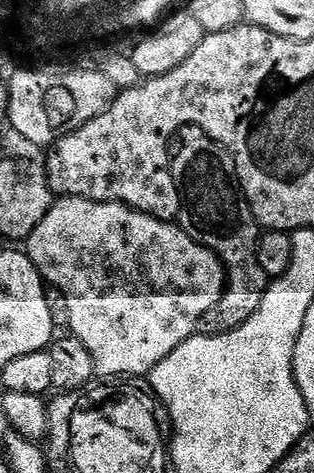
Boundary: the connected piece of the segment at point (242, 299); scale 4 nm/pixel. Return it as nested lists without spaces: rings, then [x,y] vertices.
[[[188,124],[180,133],[182,145],[177,145],[172,156],[170,173],[178,187],[180,226],[193,240],[198,240],[208,250],[218,255],[226,271],[226,287],[222,297],[200,318],[197,335],[228,334],[236,326],[244,326],[260,306],[266,293],[268,277],[260,270],[256,259],[256,246],[260,229],[252,210],[234,174],[234,163],[222,145],[206,136],[196,124]]]

